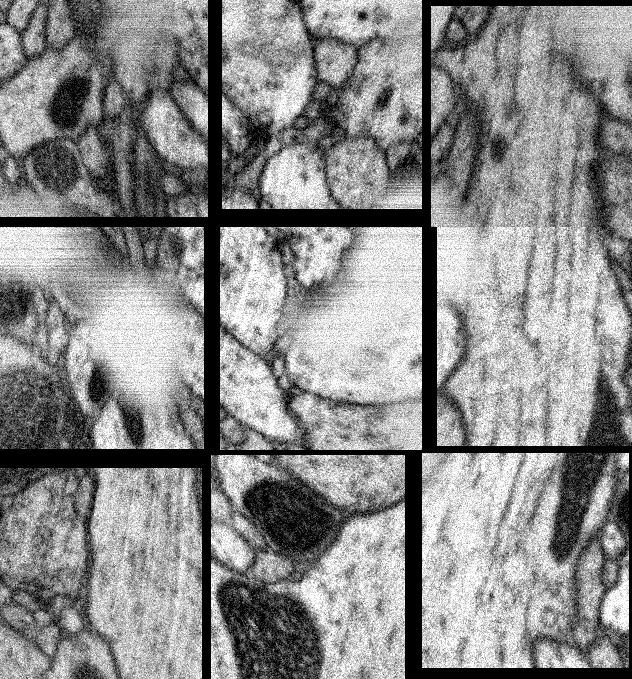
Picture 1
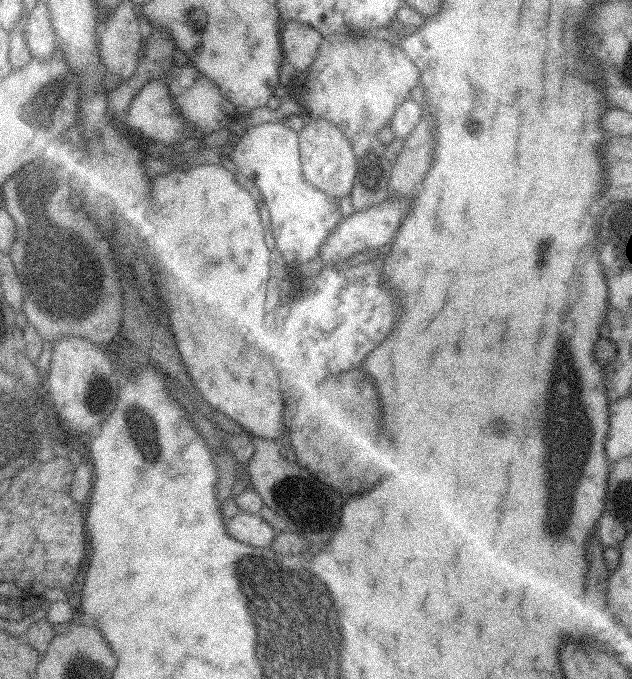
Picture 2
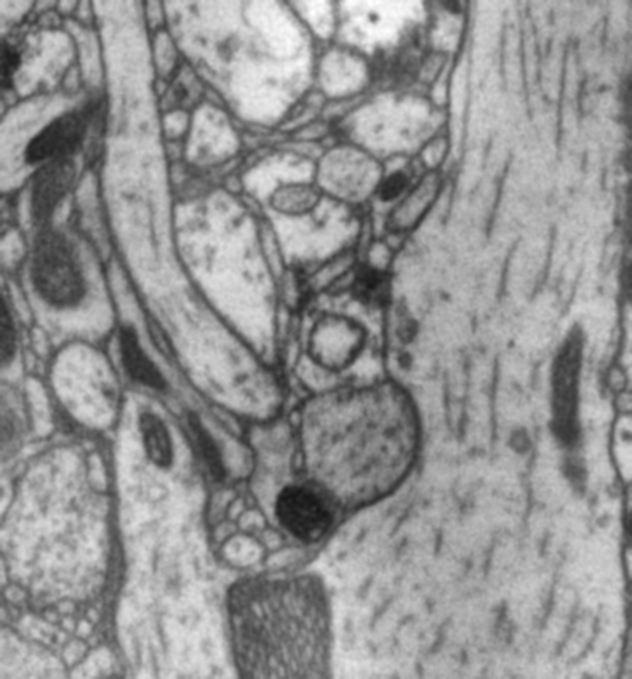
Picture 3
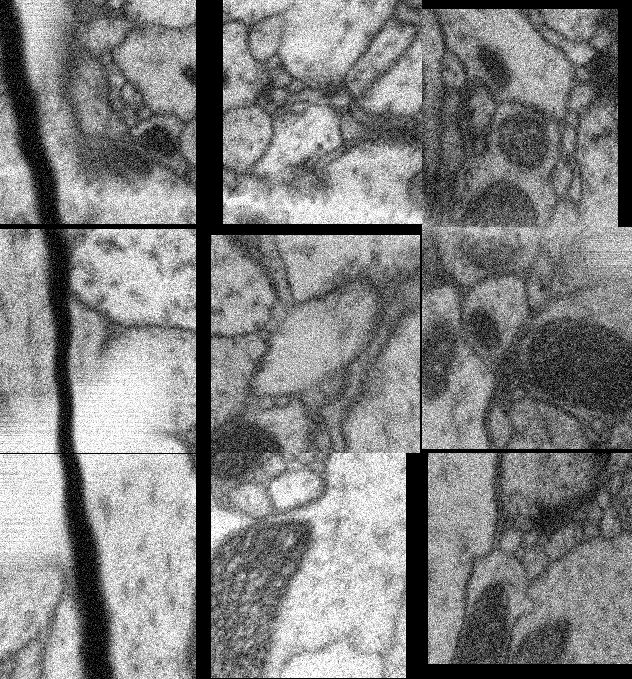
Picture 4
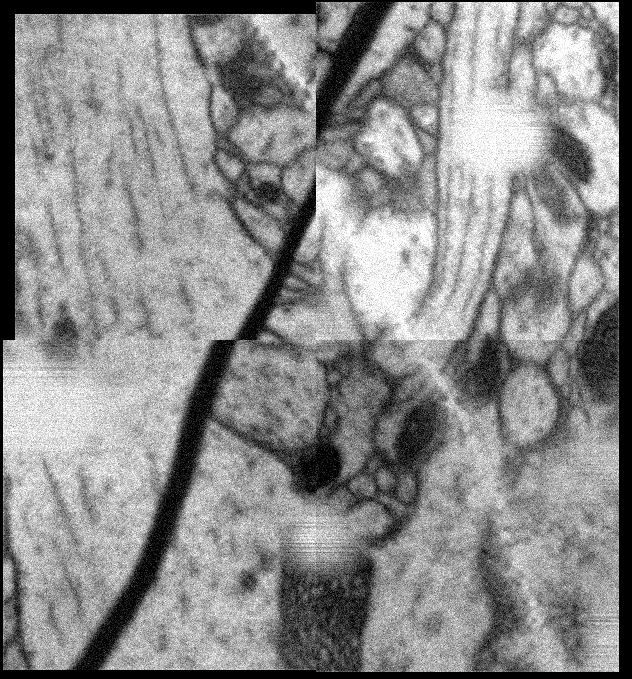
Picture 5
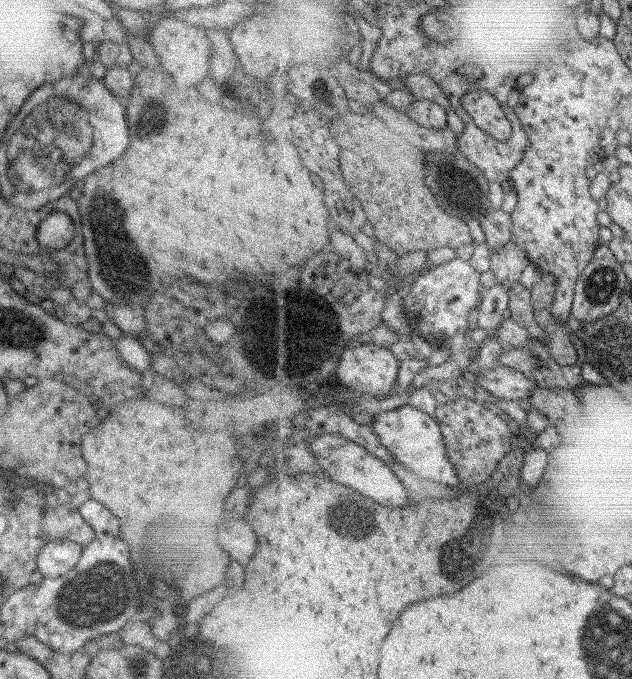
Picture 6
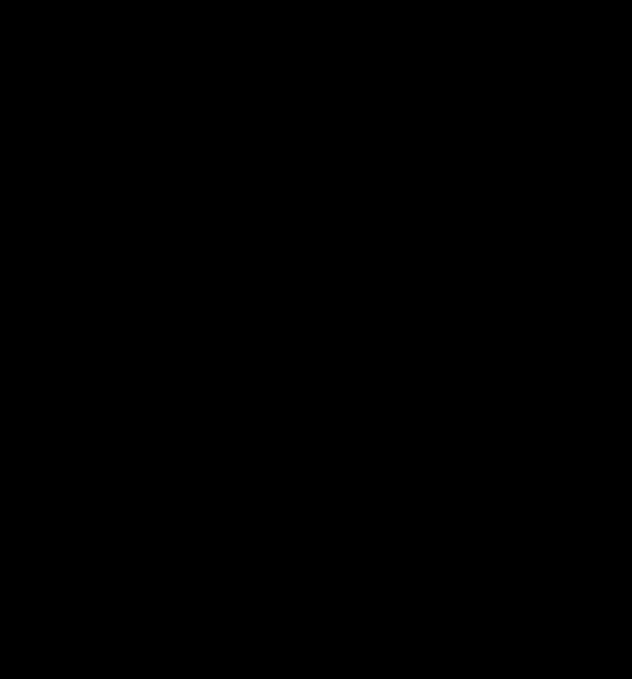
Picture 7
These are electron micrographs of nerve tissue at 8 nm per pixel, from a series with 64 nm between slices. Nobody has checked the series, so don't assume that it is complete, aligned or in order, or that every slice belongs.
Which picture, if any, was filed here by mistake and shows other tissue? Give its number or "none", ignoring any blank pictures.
6

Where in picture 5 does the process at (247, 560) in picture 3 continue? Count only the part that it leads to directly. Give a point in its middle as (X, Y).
(367, 520)

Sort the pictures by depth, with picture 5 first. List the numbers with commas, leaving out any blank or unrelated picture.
5, 3, 2, 1, 4

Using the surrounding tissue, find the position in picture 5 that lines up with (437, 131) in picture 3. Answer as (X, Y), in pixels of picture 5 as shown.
(227, 144)

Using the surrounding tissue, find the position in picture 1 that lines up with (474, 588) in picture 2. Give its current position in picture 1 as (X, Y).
(466, 584)

